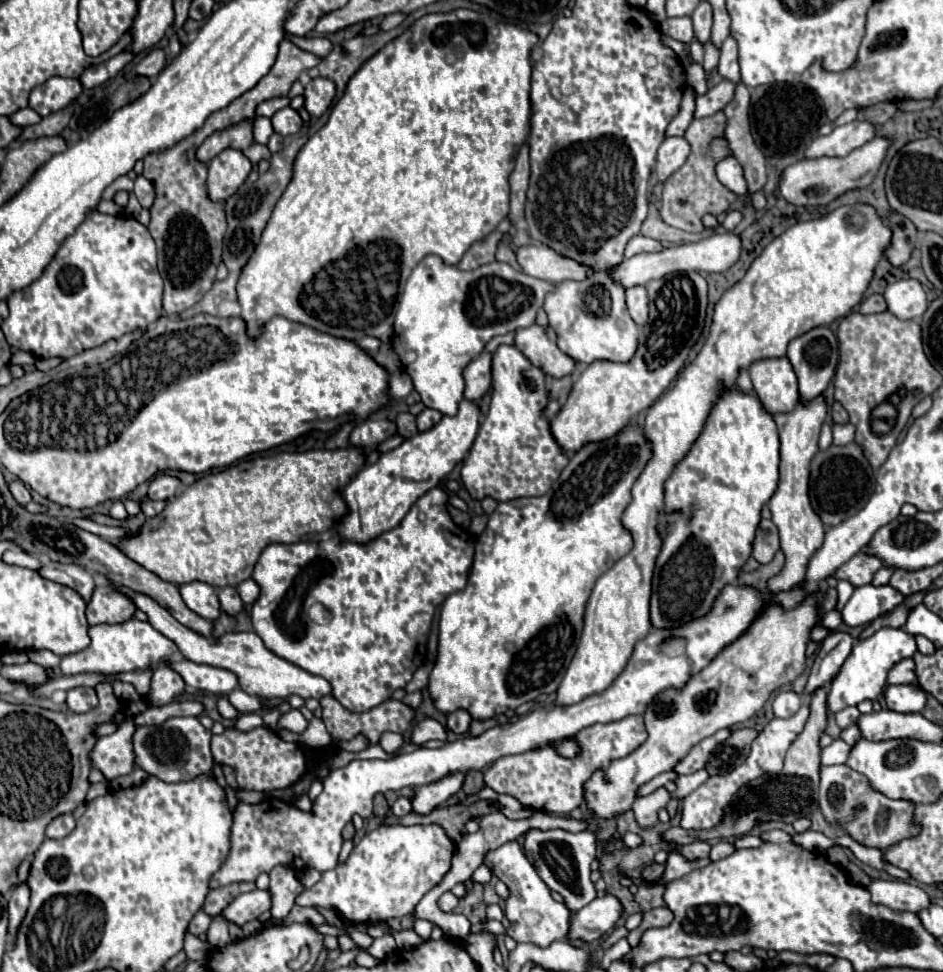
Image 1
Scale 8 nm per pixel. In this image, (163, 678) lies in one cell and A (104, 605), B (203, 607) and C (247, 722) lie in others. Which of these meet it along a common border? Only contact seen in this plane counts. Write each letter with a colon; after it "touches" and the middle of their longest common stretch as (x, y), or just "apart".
A: apart
B: apart
C: apart

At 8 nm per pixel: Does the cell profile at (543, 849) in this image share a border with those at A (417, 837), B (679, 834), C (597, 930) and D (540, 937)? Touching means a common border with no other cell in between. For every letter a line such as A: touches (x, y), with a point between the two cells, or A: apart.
A: apart
B: apart
C: touches (584, 905)
D: touches (534, 867)

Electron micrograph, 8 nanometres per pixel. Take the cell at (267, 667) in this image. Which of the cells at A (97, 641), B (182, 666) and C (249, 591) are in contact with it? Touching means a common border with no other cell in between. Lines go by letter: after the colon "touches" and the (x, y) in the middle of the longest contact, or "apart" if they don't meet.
A: touches (161, 633)
B: touches (213, 666)
C: apart

